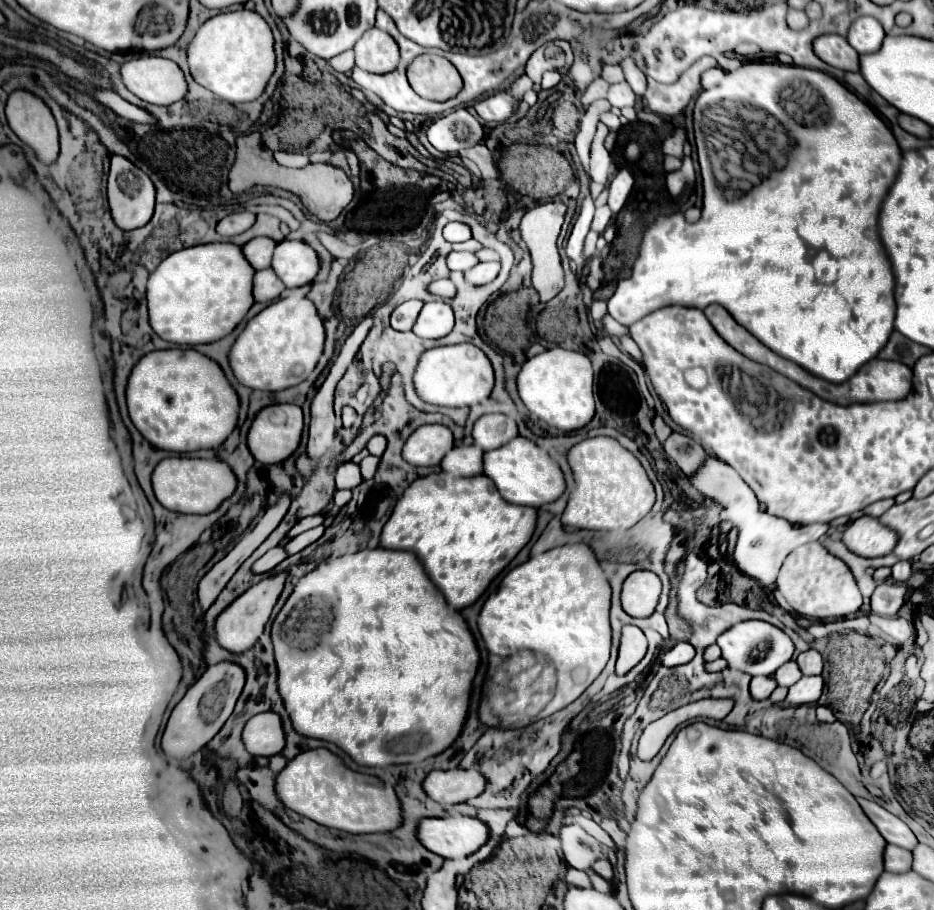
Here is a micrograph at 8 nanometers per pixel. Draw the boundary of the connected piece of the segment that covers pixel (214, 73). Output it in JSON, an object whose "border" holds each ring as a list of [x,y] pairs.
{"border":[[[251,10],[223,12],[199,26],[187,46],[187,64],[197,84],[211,90],[217,98],[237,104],[261,96],[275,70],[273,36],[267,22]]]}

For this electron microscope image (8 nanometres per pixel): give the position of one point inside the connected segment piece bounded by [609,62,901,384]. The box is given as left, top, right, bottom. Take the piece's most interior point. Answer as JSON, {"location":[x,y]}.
{"location":[798,262]}

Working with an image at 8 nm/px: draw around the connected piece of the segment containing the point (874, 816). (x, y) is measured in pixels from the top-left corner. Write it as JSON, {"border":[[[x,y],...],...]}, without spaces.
{"border":[[[857,798],[857,802],[863,808],[863,812],[867,814],[867,818],[875,824],[875,828],[879,830],[879,834],[885,838],[885,842],[901,846],[905,850],[913,850],[917,846],[915,834],[897,816],[889,814],[877,802],[871,802],[871,800],[865,800],[865,798]]]}

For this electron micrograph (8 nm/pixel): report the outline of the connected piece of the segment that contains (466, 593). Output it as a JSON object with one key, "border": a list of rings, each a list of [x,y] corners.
{"border":[[[441,472],[417,478],[417,482],[411,482],[411,486],[407,486],[405,494],[401,494],[401,498],[397,500],[391,518],[383,526],[381,546],[389,550],[415,552],[433,584],[445,596],[447,604],[455,610],[461,610],[471,606],[487,590],[491,580],[521,552],[521,548],[533,536],[535,522],[535,508],[505,502],[493,488],[493,482],[489,482],[483,474],[471,478],[453,478]]]}

